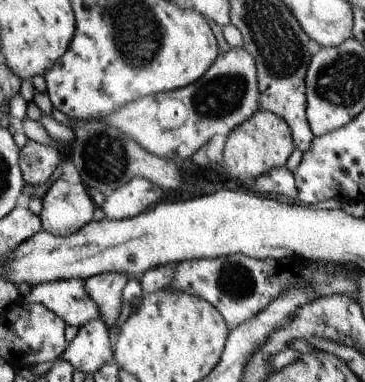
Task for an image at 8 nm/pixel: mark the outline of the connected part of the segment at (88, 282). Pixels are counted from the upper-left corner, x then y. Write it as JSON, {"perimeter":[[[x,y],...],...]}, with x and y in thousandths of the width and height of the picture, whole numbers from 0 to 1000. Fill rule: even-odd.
{"perimeter":[[[312,712],[263,717],[230,733],[236,770],[268,801],[274,835],[296,859],[293,869],[301,874],[299,890],[307,901],[321,882],[318,838],[329,832],[323,817],[329,817],[332,764],[345,749],[345,738],[351,738],[351,728],[340,717]]]}

